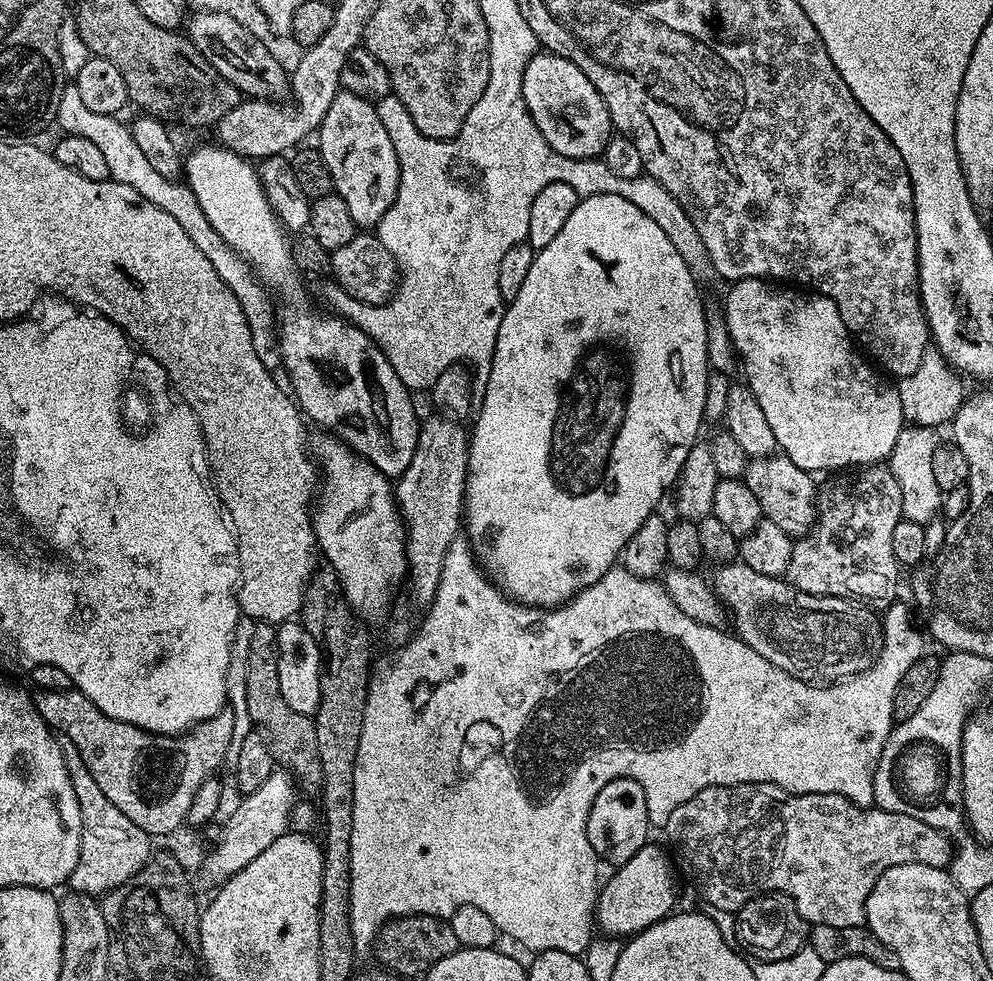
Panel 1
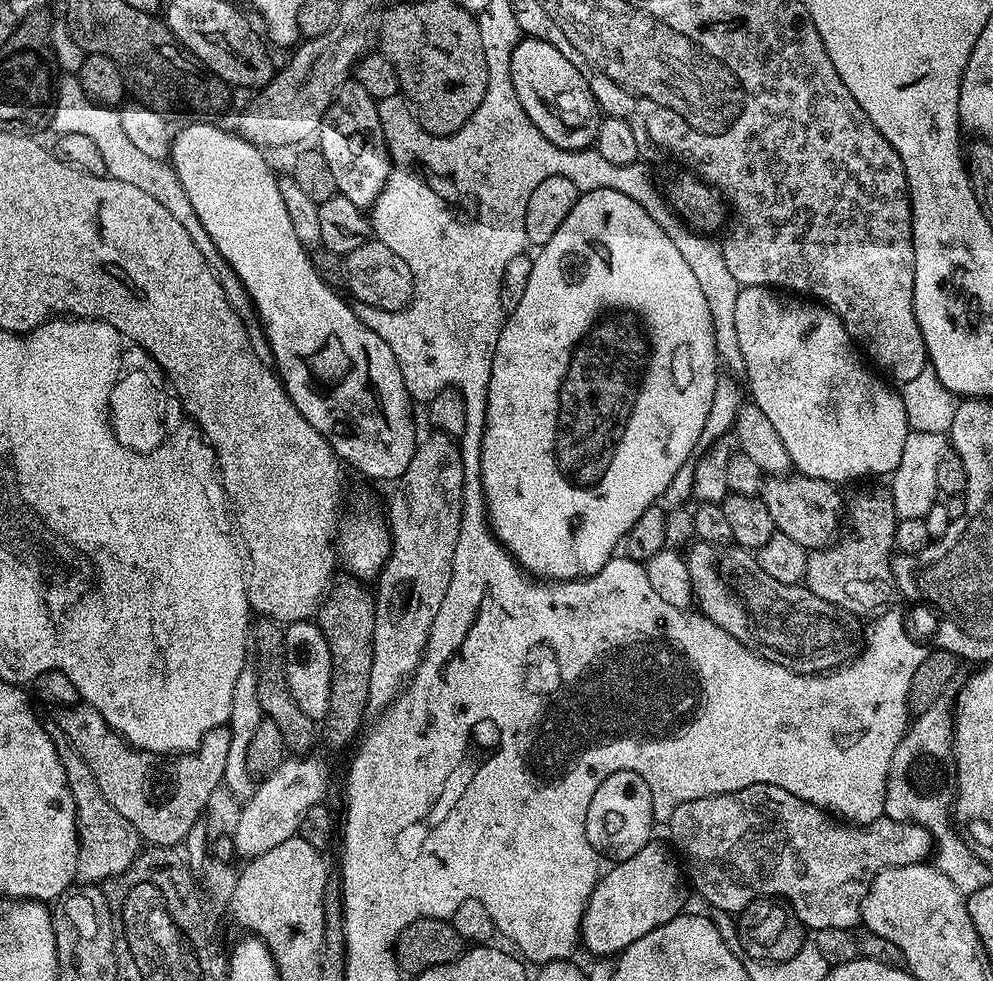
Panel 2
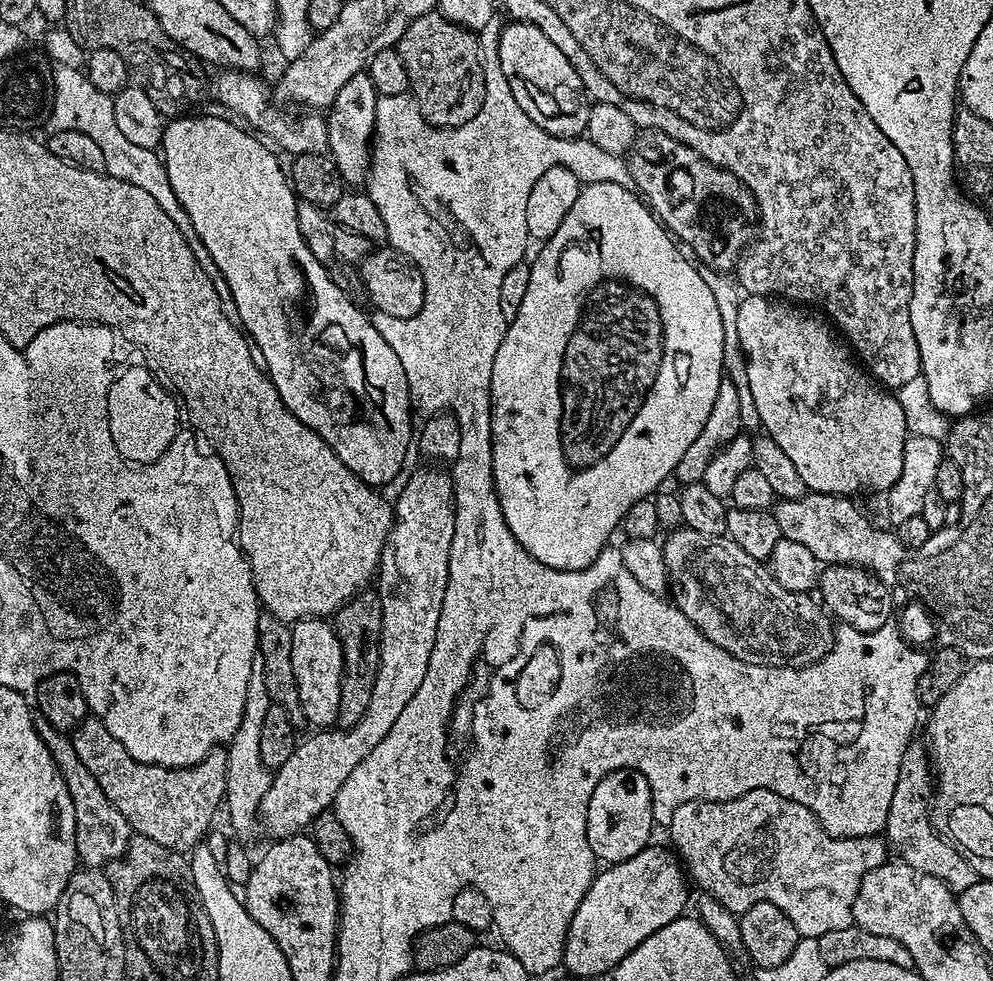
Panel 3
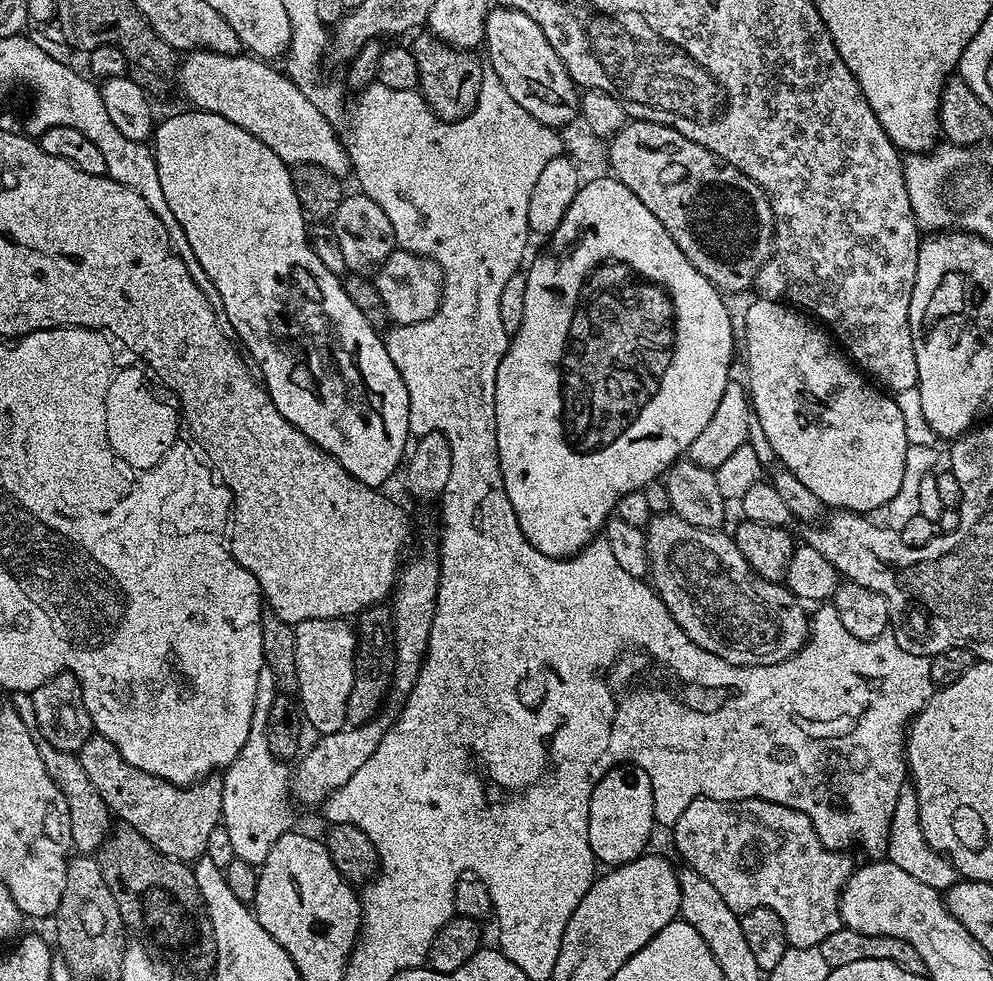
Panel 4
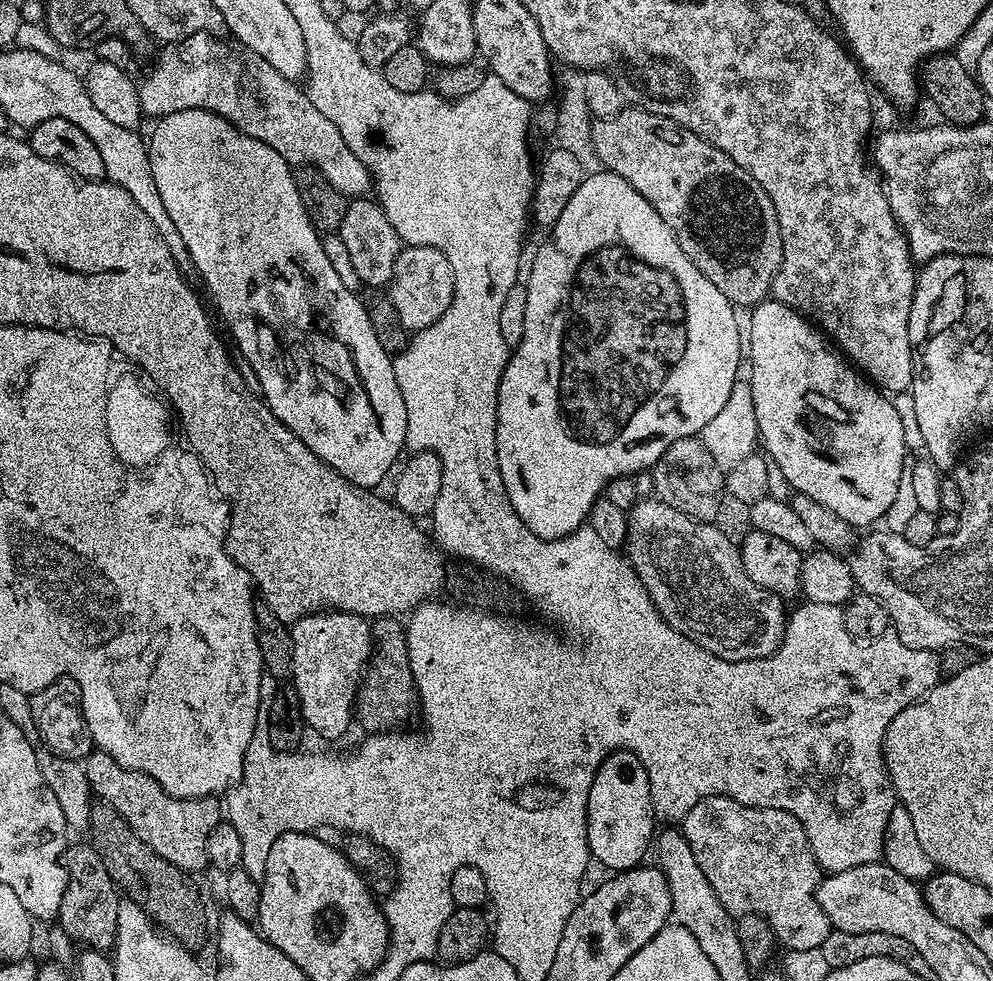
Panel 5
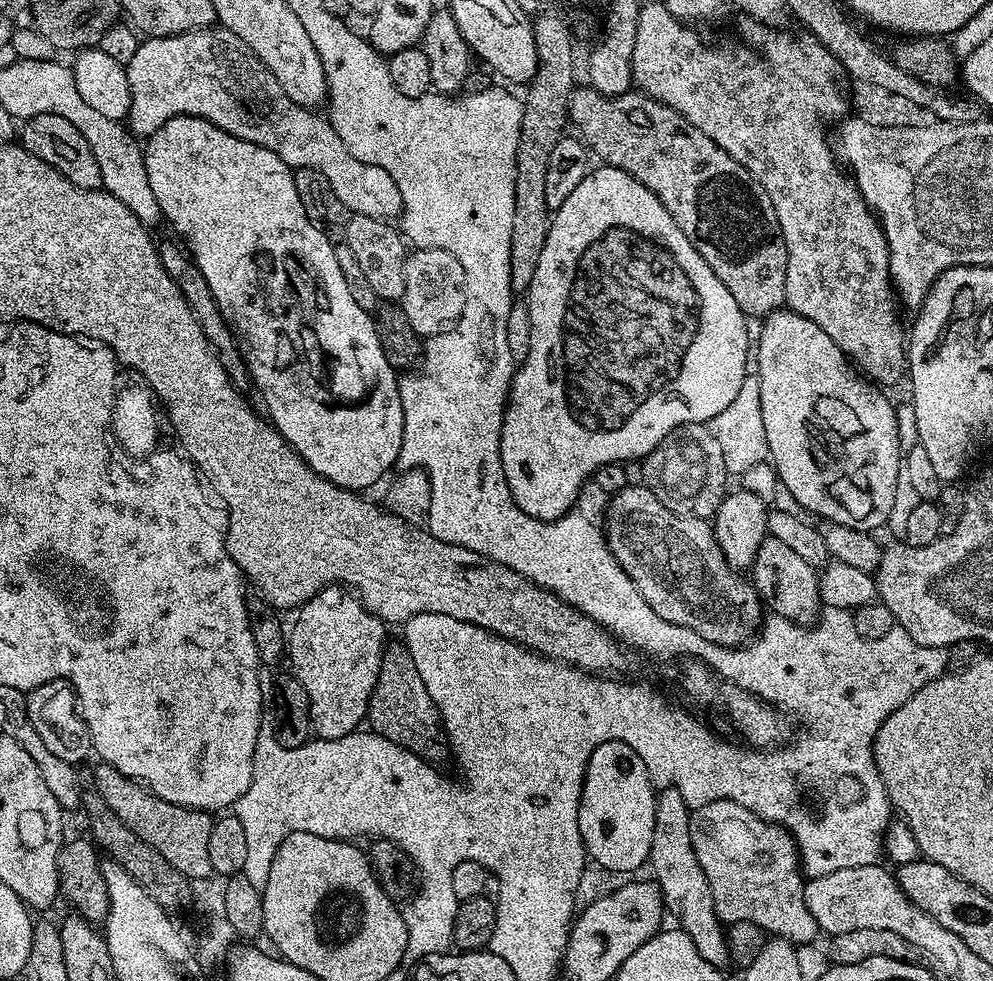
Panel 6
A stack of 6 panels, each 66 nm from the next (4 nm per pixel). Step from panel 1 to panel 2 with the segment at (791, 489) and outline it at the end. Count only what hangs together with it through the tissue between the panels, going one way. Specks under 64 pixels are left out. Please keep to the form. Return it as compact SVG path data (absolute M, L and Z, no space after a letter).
M799 474L787 478L768 478L763 481L762 499L776 531L786 534L805 550L823 550L837 539L836 527L842 524L842 504L837 485Z

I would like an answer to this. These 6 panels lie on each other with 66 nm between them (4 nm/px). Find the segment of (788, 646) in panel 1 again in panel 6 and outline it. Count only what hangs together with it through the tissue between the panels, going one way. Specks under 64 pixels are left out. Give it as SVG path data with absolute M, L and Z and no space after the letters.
M627 487L609 499L606 539L618 566L626 570L638 594L642 594L646 606L650 606L658 618L666 618L666 622L674 626L686 626L686 630L702 634L706 642L717 644L719 648L737 649L747 645L759 633L766 616L765 601L751 579L744 577L743 580L740 577L743 575L728 565L722 546L718 546L715 527L708 520L679 516L677 512L662 506L649 488Z

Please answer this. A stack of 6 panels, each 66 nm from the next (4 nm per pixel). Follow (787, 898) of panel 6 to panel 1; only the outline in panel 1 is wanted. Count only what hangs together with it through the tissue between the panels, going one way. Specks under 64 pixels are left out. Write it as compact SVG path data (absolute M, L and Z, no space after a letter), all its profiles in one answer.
M735 784L734 786L710 786L702 789L690 802L682 802L671 814L666 825L668 840L672 843L671 851L678 861L678 868L692 879L694 887L700 891L704 904L713 904L727 912L735 913L748 900L765 893L784 893L792 899L802 919L809 925L825 924L826 926L861 926L866 921L866 898L870 898L870 890L874 890L874 882L890 866L906 866L907 864L925 864L935 868L947 869L952 862L954 844L945 832L939 832L926 822L918 822L918 818L910 818L907 814L894 814L875 806L861 806L853 800L838 794L806 794L795 796L793 792L782 790L776 784Z

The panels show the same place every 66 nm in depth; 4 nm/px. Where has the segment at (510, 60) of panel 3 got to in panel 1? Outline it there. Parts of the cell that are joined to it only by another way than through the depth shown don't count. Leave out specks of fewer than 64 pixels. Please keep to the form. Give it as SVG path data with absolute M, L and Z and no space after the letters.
M547 50L541 51L528 60L521 76L521 82L524 105L534 118L542 138L546 138L546 142L553 150L566 158L574 158L575 160L590 160L603 153L609 136L614 132L612 119L608 113L608 107L604 104L604 99L598 94L598 90L594 90L590 78L586 78L586 74L582 74L582 70L578 70L578 66L574 66L574 62L561 56L553 56Z

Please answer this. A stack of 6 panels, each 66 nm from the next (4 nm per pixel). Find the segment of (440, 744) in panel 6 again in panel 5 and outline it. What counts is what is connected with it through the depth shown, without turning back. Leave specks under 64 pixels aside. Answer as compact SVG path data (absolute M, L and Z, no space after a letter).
M377 616L371 621L372 655L364 669L360 689L356 692L354 720L365 728L365 733L391 732L404 726L418 708L418 693L414 674L410 670L408 633L405 625L394 616Z

